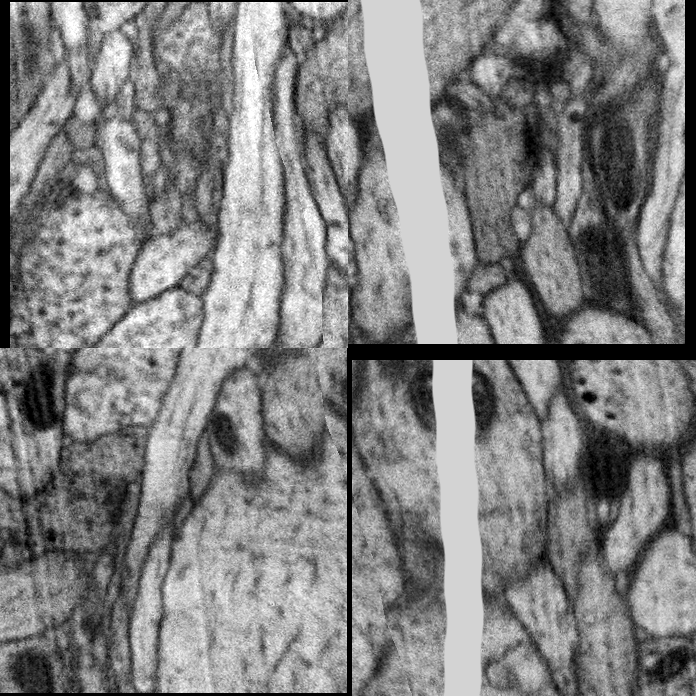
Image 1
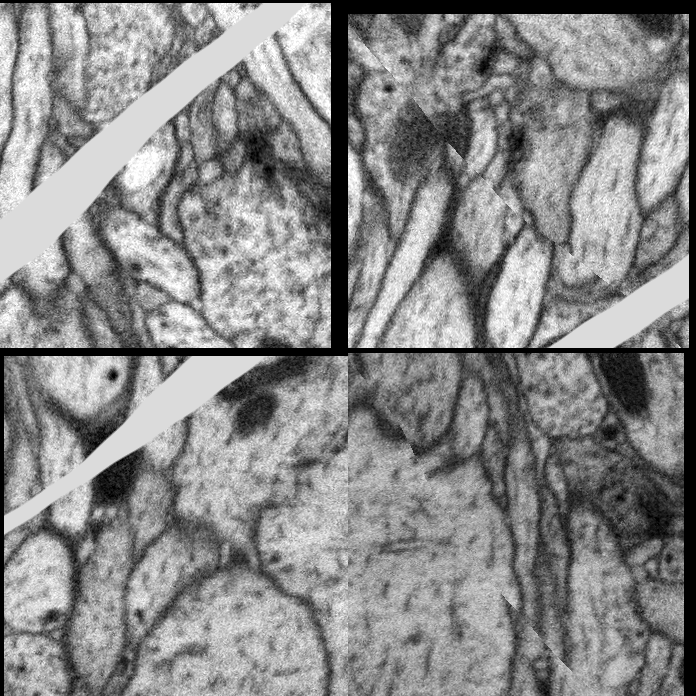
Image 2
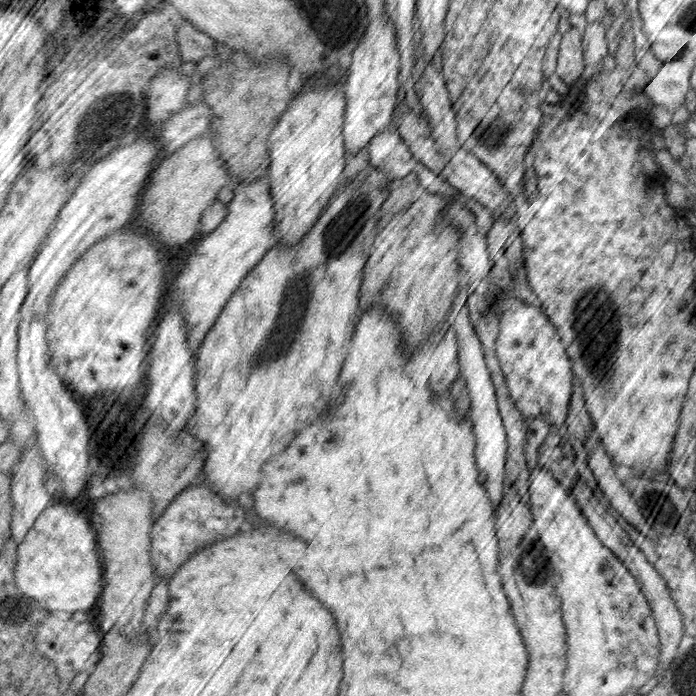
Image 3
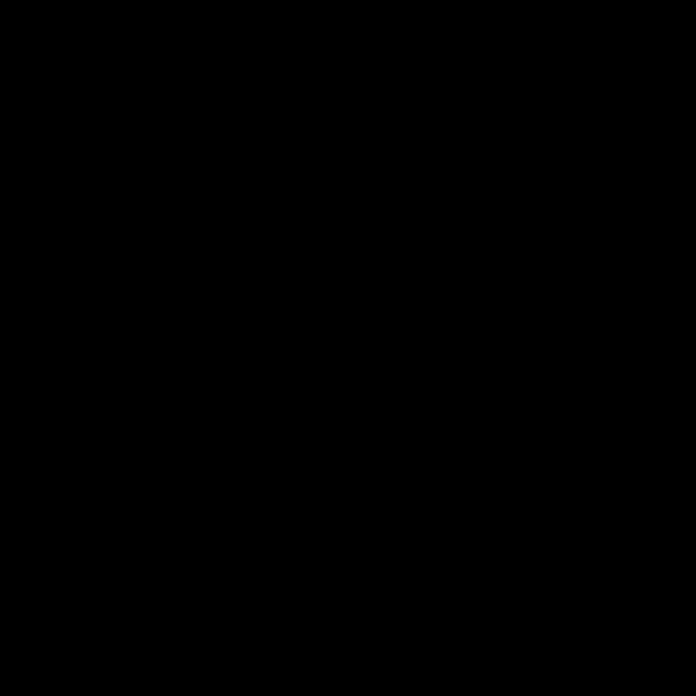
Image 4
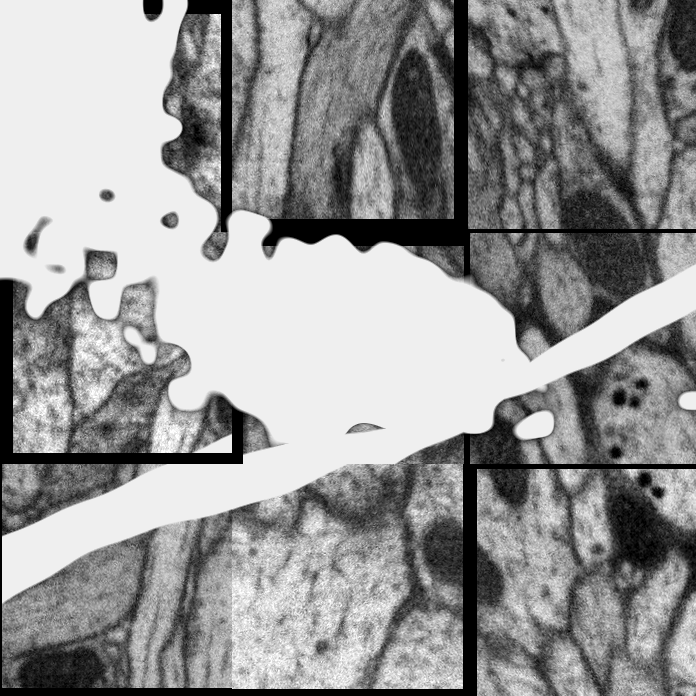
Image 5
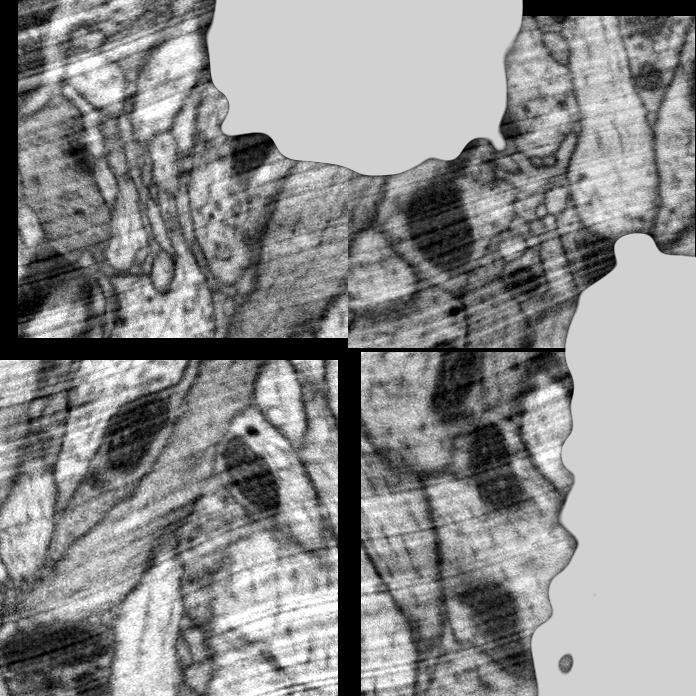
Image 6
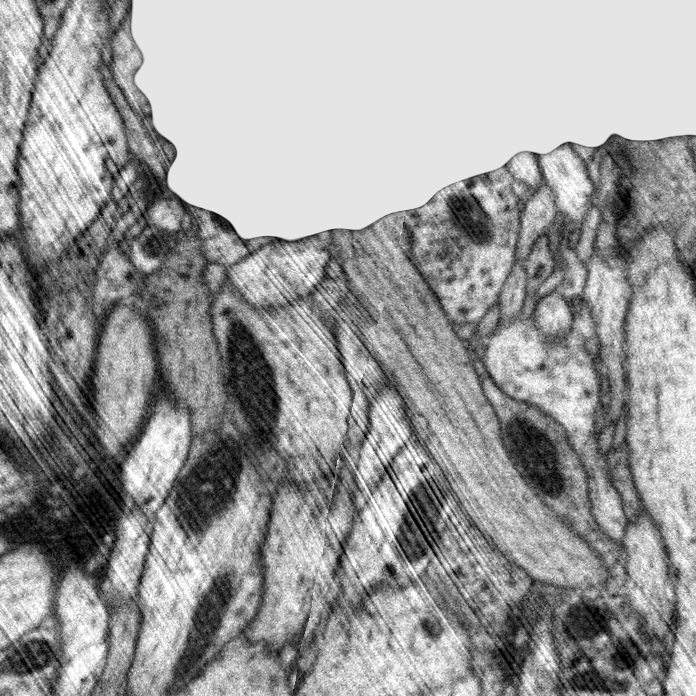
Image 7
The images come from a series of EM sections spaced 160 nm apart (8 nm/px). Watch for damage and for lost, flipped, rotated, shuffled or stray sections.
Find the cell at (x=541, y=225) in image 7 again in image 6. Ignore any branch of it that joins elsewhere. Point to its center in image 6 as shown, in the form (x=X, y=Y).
(x=163, y=155)

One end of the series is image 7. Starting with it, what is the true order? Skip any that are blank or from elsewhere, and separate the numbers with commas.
7, 6, 5, 1, 2, 3

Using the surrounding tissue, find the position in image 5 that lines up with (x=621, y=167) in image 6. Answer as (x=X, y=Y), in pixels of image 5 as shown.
(x=615, y=122)

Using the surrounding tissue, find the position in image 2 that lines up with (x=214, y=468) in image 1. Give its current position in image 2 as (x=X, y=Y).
(x=475, y=489)

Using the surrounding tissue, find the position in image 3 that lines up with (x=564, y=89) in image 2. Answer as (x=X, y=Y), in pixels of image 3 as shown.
(x=258, y=86)

